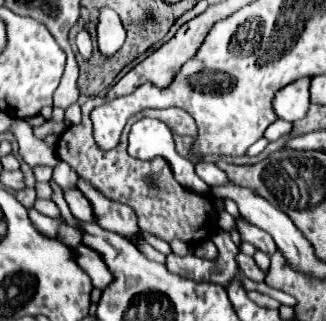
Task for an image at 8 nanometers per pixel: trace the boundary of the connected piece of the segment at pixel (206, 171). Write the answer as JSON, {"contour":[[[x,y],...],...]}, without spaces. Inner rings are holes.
{"contour":[[[197,162],[195,164],[195,170],[199,172],[199,178],[209,184],[209,186],[219,186],[219,184],[229,184],[229,178],[227,174],[215,166],[215,164],[207,164],[207,162]]]}

